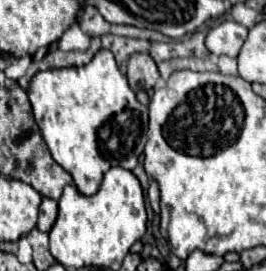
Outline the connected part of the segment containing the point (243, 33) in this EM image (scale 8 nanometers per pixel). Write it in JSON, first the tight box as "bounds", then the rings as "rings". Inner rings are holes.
{"bounds":[205,19,247,57],"rings":[[[231,19],[219,23],[217,27],[213,27],[207,33],[205,45],[211,53],[215,55],[229,55],[229,57],[237,57],[243,41],[247,37],[247,29]]]}

